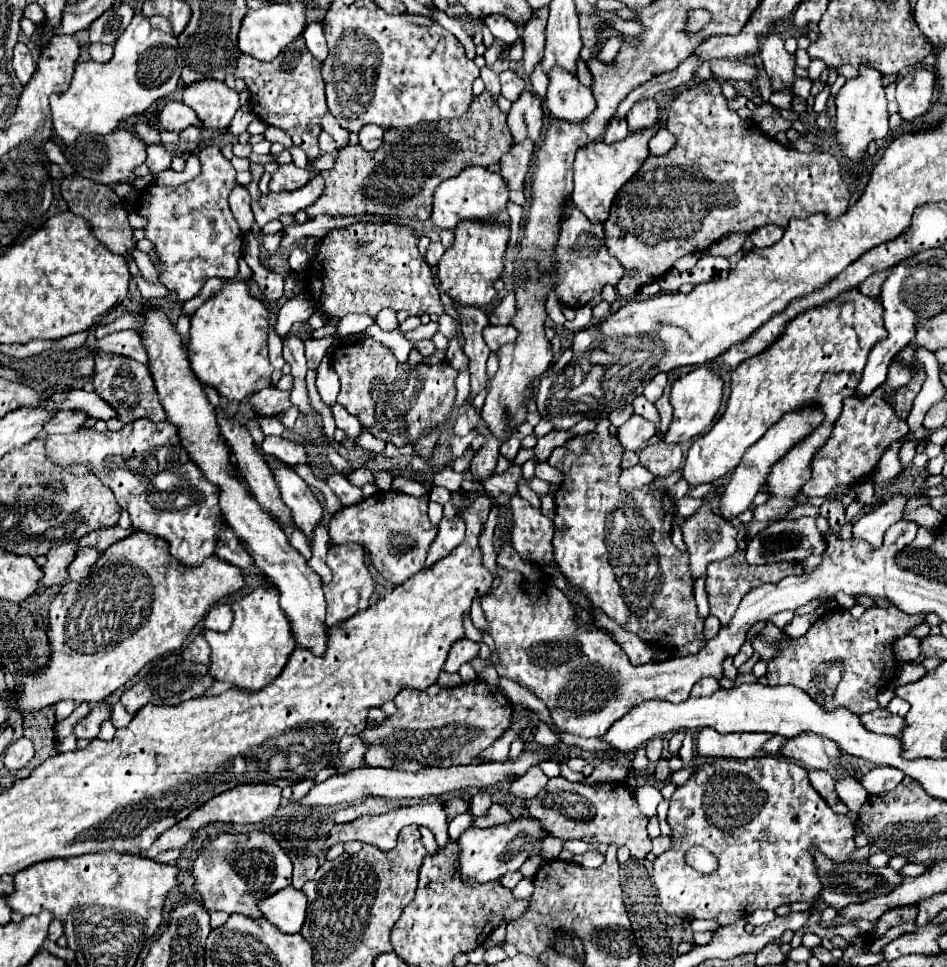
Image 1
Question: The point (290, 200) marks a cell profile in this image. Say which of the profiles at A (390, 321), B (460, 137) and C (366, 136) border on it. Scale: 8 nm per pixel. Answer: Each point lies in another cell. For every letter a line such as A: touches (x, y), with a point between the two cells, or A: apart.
A: apart
B: touches (321, 194)
C: apart

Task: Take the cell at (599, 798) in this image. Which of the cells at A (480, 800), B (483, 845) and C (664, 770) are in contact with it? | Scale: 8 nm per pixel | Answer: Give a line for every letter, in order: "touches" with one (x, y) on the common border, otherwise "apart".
A: apart
B: touches (538, 820)
C: apart

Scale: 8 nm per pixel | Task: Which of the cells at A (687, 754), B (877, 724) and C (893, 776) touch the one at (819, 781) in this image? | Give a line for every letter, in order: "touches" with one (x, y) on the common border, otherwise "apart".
A: apart
B: apart
C: apart

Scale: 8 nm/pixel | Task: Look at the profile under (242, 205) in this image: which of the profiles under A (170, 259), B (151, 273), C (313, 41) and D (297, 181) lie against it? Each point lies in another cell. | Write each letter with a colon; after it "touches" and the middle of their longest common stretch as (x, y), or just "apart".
A: touches (231, 210)
B: apart
C: apart
D: apart

